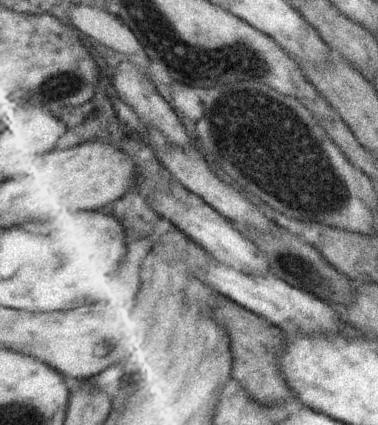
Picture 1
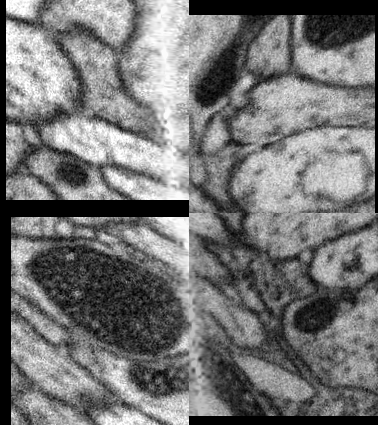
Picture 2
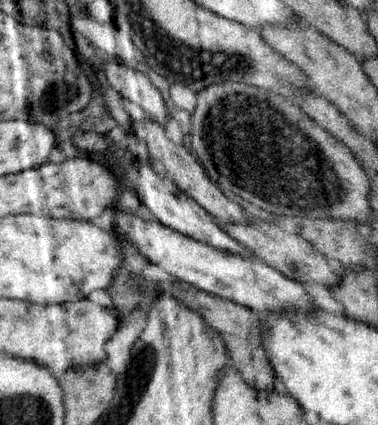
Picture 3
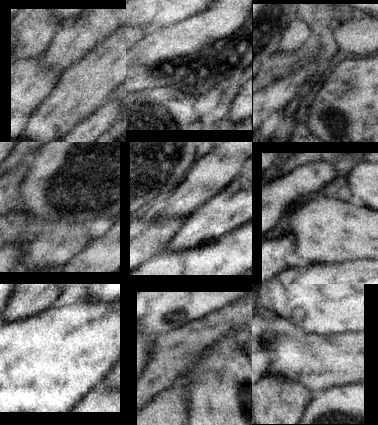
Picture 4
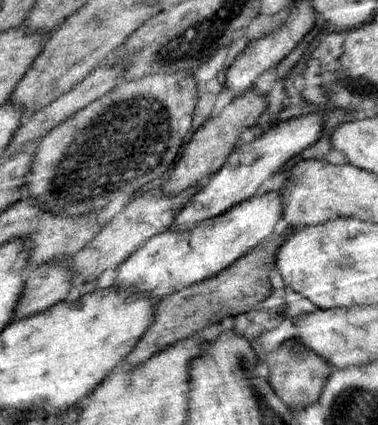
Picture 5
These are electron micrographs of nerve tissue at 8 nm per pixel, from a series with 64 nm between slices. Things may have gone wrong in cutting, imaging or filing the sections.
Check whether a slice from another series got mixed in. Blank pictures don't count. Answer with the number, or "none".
none

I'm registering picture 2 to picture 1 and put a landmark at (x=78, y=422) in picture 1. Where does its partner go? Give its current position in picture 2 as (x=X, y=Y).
(x=278, y=32)

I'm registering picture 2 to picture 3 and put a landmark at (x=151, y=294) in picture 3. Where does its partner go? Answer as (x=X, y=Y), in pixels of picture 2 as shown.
(x=199, y=155)

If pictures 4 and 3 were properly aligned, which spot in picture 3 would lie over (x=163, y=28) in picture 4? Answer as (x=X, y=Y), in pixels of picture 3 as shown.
(x=225, y=17)

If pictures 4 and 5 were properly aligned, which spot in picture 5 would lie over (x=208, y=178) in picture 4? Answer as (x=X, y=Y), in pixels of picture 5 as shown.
(x=196, y=167)

